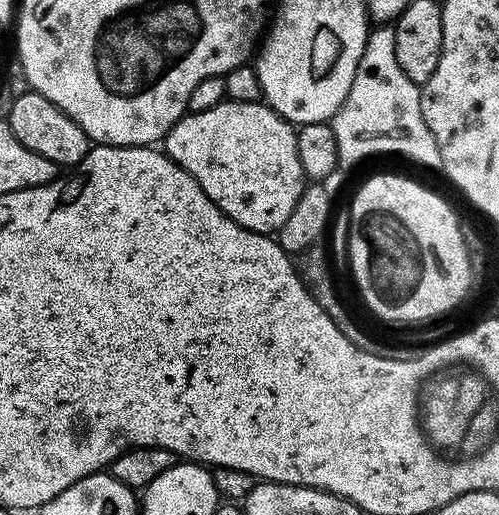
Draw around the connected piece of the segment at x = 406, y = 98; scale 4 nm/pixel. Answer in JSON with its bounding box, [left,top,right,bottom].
[330,23,442,170]

